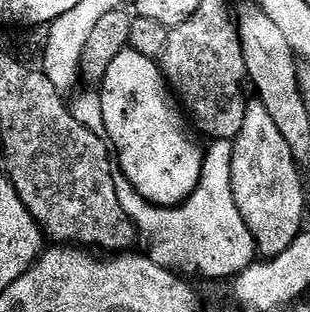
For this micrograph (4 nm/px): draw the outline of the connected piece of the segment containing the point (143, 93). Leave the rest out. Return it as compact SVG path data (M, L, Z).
M134 50L119 52L119 56L111 60L107 76L99 83L99 93L103 130L119 159L119 170L124 181L132 184L139 192L139 196L143 196L155 206L179 206L182 202L186 202L195 192L201 179L205 154L197 147L196 140L189 135L190 127L187 125L186 115L178 99L171 93L171 87L165 81L160 65L147 56L139 56L139 52Z

